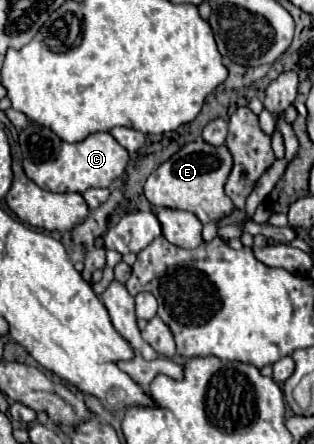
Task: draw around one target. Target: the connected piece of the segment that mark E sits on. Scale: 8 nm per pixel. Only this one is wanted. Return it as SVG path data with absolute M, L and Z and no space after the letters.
M204 140L184 144L172 158L168 158L156 172L152 172L144 184L148 202L156 208L188 210L198 216L202 224L218 222L234 212L232 200L224 192L226 178L232 170L232 156L226 146L212 146Z

